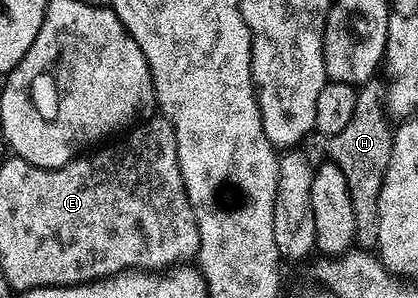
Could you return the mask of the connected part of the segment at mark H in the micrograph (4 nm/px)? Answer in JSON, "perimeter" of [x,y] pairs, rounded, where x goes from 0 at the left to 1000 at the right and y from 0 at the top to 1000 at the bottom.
{"perimeter":[[[897,258],[885,275],[864,282],[854,309],[852,379],[842,379],[842,406],[833,406],[833,419],[823,419],[813,446],[782,463],[778,517],[816,567],[833,607],[833,634],[852,715],[847,799],[854,826],[866,836],[895,836],[902,832],[909,795],[909,715],[904,711],[909,621],[919,607],[919,581],[938,527],[943,456],[919,342],[923,299],[916,268]]]}

